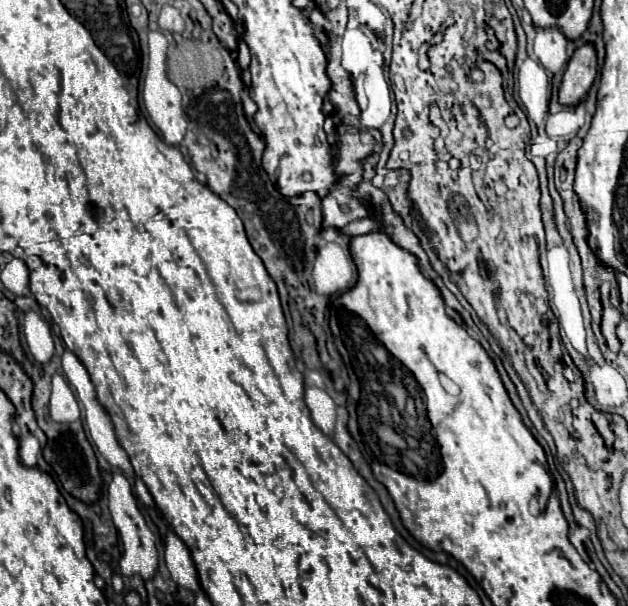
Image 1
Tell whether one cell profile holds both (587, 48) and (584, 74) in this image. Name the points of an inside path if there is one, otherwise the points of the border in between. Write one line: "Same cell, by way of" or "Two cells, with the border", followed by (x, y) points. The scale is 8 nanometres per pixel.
Same cell, by way of (578, 61)

